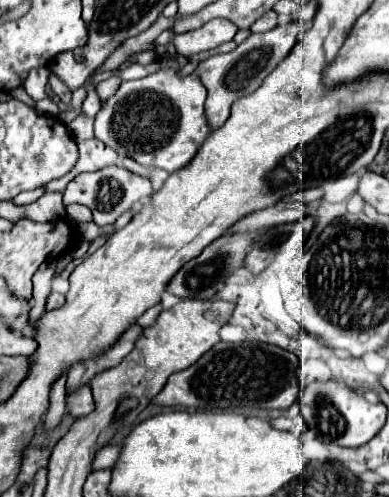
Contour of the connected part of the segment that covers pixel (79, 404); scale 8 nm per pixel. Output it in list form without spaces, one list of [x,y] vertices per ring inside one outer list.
[[[81,385],[77,391],[67,393],[65,395],[65,407],[67,411],[81,419],[85,415],[89,415],[93,411],[93,395],[91,395],[91,387],[89,385]]]

